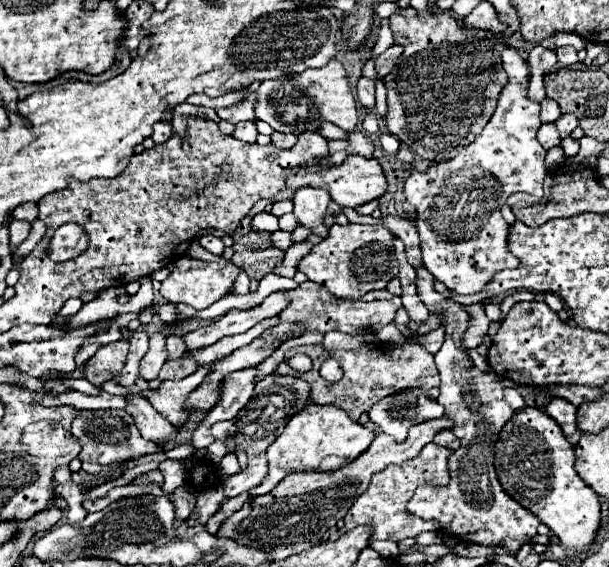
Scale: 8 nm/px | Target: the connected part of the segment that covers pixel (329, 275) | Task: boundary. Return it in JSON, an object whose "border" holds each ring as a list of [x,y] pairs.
{"border":[[[333,225],[329,237],[313,245],[313,249],[299,261],[297,269],[307,275],[309,281],[323,285],[331,295],[339,299],[359,299],[373,289],[385,289],[385,285],[397,277],[397,259],[393,255],[393,235],[385,227]]]}

